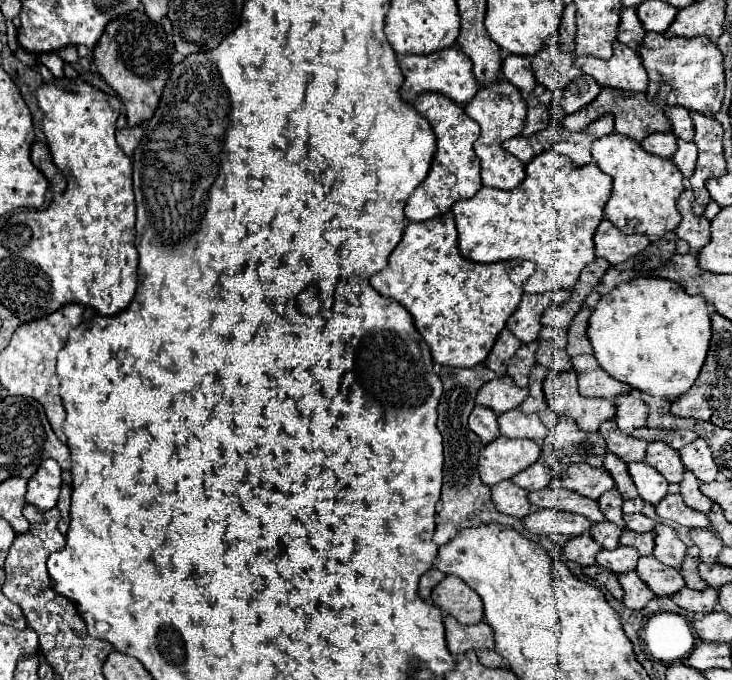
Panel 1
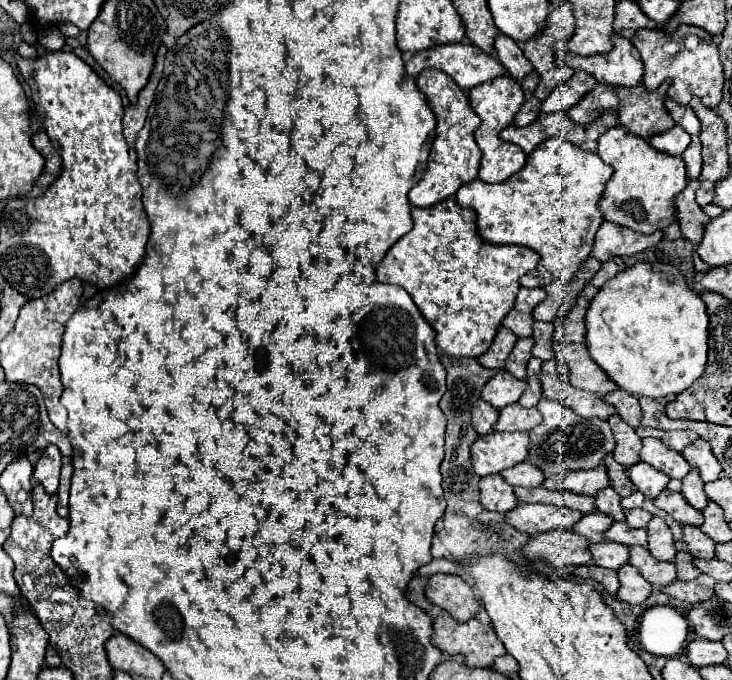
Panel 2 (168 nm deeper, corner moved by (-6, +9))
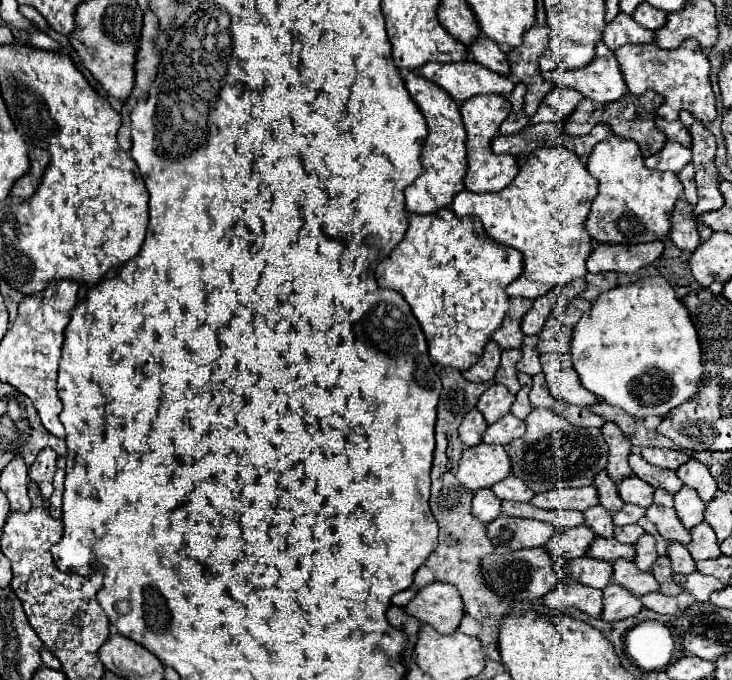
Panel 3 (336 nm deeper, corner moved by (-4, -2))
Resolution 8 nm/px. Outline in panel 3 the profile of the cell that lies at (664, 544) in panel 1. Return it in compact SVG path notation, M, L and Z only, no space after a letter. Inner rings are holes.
M645 533L639 541L637 541L637 559L635 559L635 565L641 569L641 571L651 571L651 567L655 565L655 559L659 557L657 551L655 551L655 539L653 535Z

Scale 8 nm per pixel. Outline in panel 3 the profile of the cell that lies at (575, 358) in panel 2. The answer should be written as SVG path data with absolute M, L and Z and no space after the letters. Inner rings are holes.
M547 353L547 355L539 355L539 359L541 359L543 373L547 377L549 389L557 399L571 405L583 405L583 407L593 407L599 401L597 395L591 395L591 391L581 387L579 375L571 365L569 353L565 355Z

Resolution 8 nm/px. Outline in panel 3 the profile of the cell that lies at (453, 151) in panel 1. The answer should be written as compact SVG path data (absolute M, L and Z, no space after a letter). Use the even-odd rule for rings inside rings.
M409 73L405 77L405 87L411 93L413 101L419 105L429 127L429 135L421 153L423 173L417 177L413 185L405 189L405 203L407 203L409 213L427 215L427 213L435 213L451 205L453 197L465 189L465 175L469 169L467 151L465 151L467 135L465 135L463 121L461 121L459 105L447 95L447 91L443 91L439 85L435 85L433 81L427 81L425 77L417 73Z

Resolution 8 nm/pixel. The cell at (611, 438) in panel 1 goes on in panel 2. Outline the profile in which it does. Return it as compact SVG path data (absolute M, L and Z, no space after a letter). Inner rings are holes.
M613 414L607 420L611 424L613 436L615 436L615 450L613 450L613 458L623 464L623 466L633 466L639 462L639 450L641 450L641 438L637 436L635 428L631 428L629 424L625 424L621 420L621 416Z

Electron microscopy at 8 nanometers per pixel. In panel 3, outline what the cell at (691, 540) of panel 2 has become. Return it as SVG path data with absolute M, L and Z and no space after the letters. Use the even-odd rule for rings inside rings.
M671 543L669 549L667 549L667 555L671 559L671 567L675 573L693 573L697 571L697 563L695 559L691 557L691 553L687 551L685 545L679 545L679 543Z

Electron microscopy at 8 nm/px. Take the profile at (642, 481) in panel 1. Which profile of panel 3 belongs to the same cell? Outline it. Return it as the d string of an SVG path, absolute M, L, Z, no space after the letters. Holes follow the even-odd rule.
M627 477L617 485L617 491L625 503L635 503L639 507L653 505L655 489L649 483L643 483L639 477Z

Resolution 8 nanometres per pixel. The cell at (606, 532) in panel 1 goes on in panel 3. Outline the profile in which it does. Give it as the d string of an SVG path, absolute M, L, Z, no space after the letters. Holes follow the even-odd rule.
M579 525L553 535L551 541L547 543L547 551L553 553L557 559L569 561L575 557L583 557L593 541L595 541L595 533L587 525Z

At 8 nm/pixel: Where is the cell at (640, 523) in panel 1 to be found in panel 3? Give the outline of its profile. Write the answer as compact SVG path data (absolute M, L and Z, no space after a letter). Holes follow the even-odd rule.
M623 525L623 527L615 527L615 539L619 539L619 543L635 543L645 531L641 529L641 525Z

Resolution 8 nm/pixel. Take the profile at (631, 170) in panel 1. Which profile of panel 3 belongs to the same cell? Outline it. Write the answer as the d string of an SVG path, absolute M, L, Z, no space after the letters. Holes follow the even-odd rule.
M613 137L595 145L587 159L587 169L599 181L599 193L593 199L591 213L585 221L587 233L599 243L665 241L667 231L671 229L669 215L673 205L679 197L683 197L683 185L675 173L679 173L689 161L691 149L675 141L665 143L665 147L659 153L647 157L645 163L633 139Z

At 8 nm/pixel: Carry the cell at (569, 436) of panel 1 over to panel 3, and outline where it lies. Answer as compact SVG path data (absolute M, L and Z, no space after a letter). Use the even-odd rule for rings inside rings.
M533 409L529 413L529 417L525 419L527 423L527 431L523 435L523 439L511 443L511 447L515 451L509 451L509 445L505 447L509 457L511 457L511 473L519 479L523 479L535 493L543 493L543 491L551 491L555 487L585 487L593 483L593 477L607 467L607 457L609 457L609 449L607 443L601 435L601 429L585 429L585 427L577 427L571 425L569 421L565 421L561 415L549 411L549 409Z

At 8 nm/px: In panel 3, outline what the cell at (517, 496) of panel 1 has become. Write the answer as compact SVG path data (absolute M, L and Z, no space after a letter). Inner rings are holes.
M479 489L473 497L471 513L483 523L491 523L501 515L501 501L491 489Z

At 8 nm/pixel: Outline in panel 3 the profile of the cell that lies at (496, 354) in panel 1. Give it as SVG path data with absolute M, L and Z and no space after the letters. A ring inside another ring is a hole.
M489 341L485 345L485 353L481 355L481 359L467 371L463 371L461 375L473 383L483 383L483 381L491 381L495 377L495 371L499 367L499 359L501 359L501 347L495 341Z

